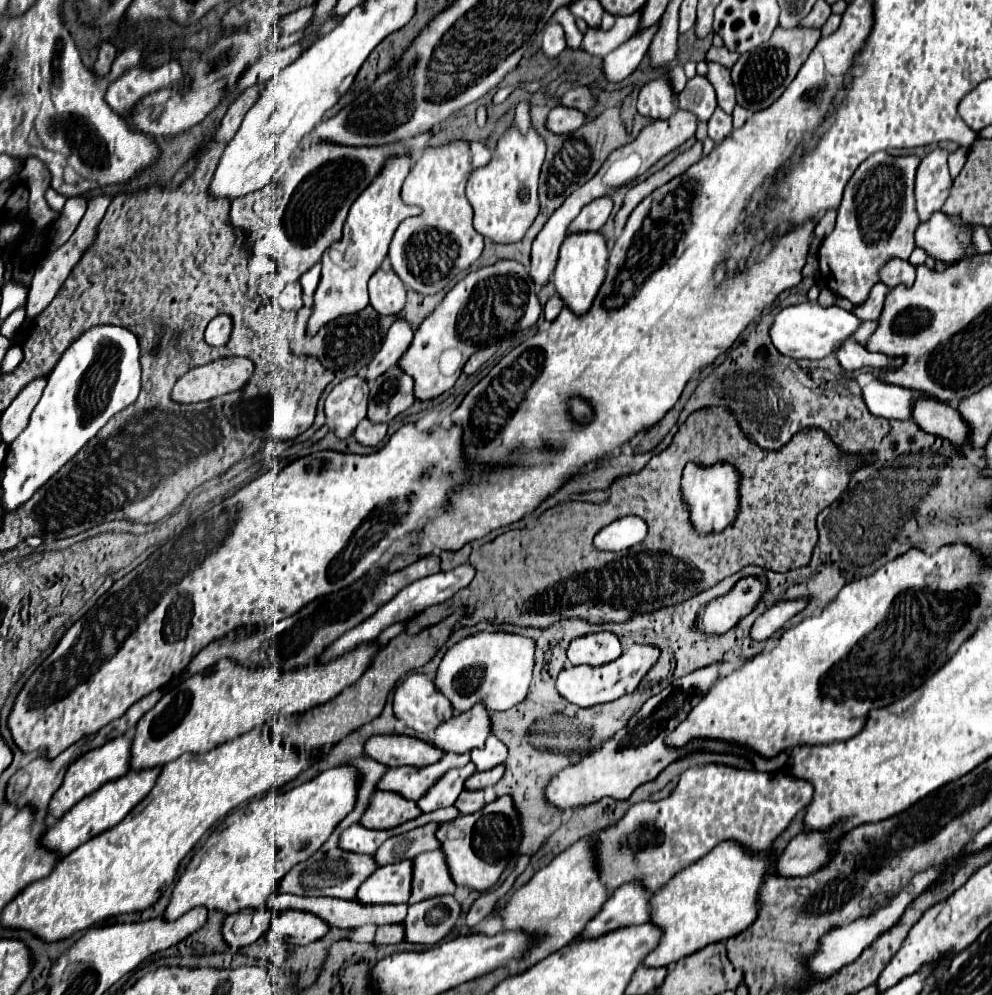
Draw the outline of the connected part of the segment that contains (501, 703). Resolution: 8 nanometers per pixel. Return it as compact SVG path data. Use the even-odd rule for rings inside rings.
M478 633L462 639L456 643L442 659L436 671L436 689L448 697L454 711L470 711L476 703L484 703L488 711L508 711L520 701L524 701L528 685L532 681L532 667L534 667L534 643L528 637L516 637L510 633Z

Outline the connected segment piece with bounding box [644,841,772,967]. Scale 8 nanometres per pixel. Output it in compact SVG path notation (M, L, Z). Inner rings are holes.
M724 841L704 859L678 871L656 895L652 895L650 923L660 925L664 937L650 955L644 957L644 967L668 967L670 963L688 957L710 943L726 941L746 927L750 927L758 913L758 887L766 871L772 867L770 859L748 855L738 843Z

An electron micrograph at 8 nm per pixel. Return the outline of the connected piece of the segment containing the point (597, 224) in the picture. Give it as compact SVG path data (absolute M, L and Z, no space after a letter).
M600 197L596 201L588 203L588 207L584 207L580 211L580 215L570 223L568 235L600 231L602 225L608 221L610 211L612 211L612 199L610 197Z

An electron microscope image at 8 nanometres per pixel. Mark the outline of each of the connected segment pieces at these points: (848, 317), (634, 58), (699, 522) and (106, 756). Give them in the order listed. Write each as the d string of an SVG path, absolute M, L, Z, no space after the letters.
M800 303L784 307L770 325L772 345L792 359L822 359L832 355L834 349L858 329L860 319L854 313L848 313L840 307L820 307L818 303Z
M658 25L630 37L616 51L612 51L608 57L602 59L604 79L608 83L620 83L620 81L624 81L628 75L632 75L636 71L636 67L640 65L642 57L646 55L646 51L650 47L650 41L652 41L656 29L658 29Z
M688 463L681 477L682 497L690 507L690 519L696 531L700 533L720 533L724 531L738 515L738 487L740 473L728 463L716 463L714 467L700 467Z
M120 737L120 739L112 739L110 743L98 747L98 749L92 749L88 751L86 755L78 757L66 771L64 775L64 781L60 785L60 789L54 793L54 797L50 799L50 805L48 805L48 819L60 819L66 811L70 811L70 807L74 807L78 801L82 801L86 795L98 791L104 783L108 781L116 781L120 779L122 775L126 775L128 771L128 747L130 747L130 739Z

